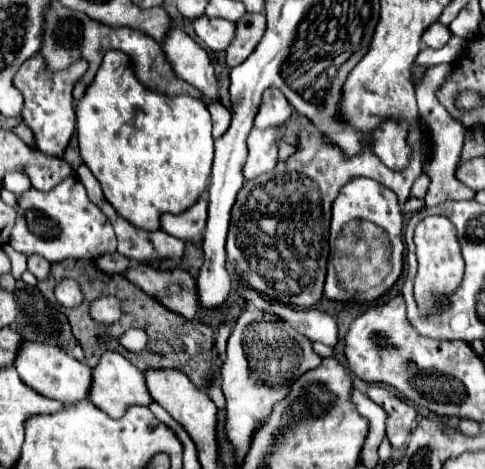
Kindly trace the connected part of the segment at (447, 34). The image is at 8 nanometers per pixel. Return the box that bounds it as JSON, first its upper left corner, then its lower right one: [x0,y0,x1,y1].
[422,23,452,49]

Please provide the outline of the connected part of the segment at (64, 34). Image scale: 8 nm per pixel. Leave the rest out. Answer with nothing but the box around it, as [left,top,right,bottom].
[40,1,202,99]

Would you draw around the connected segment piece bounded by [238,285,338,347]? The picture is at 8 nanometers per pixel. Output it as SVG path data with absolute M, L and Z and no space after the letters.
M242 285L238 287L238 291L246 297L246 301L252 301L258 309L276 313L278 317L286 319L294 329L302 331L308 339L320 341L330 347L334 347L338 343L338 327L336 327L336 319L332 315L328 315L320 309L298 309L298 307L288 307L288 305L270 305L256 291L248 291Z

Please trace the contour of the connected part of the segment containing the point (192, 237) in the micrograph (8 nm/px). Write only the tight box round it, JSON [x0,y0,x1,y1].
[160,195,208,245]

